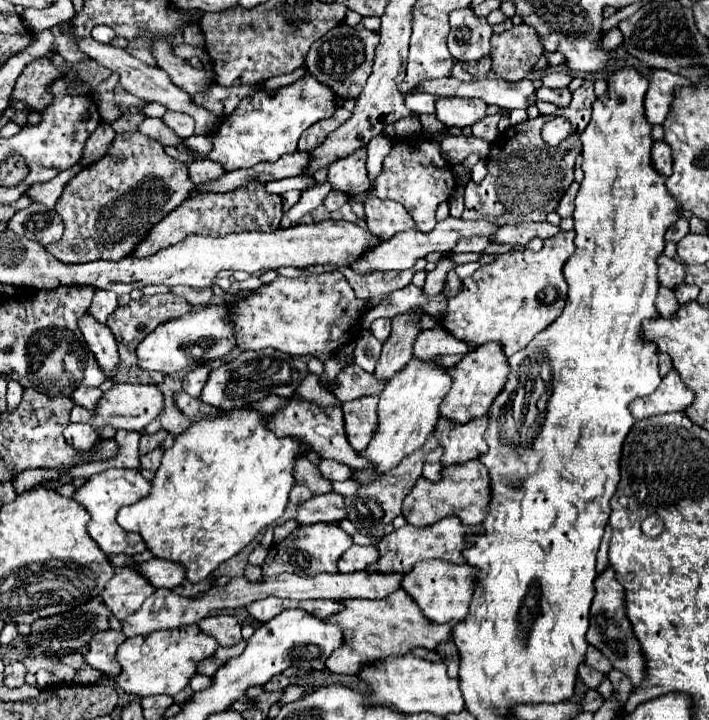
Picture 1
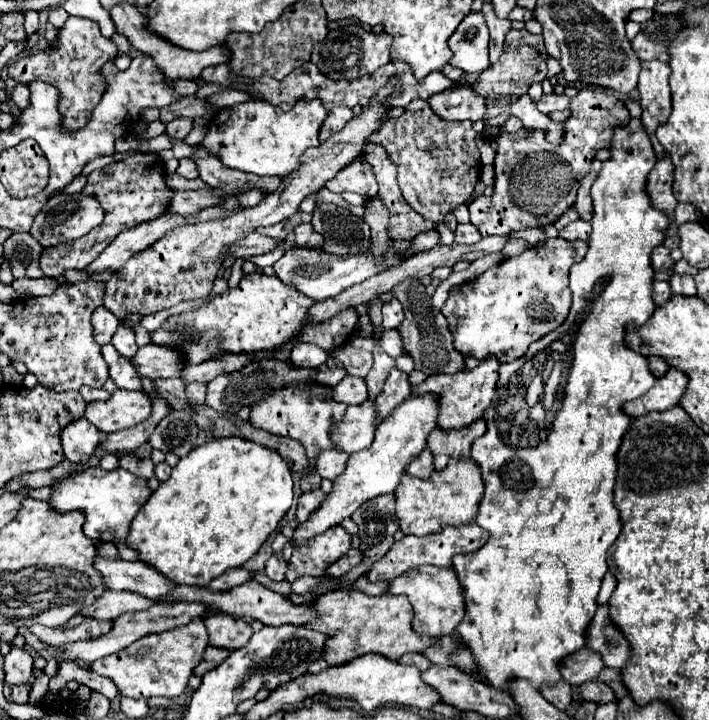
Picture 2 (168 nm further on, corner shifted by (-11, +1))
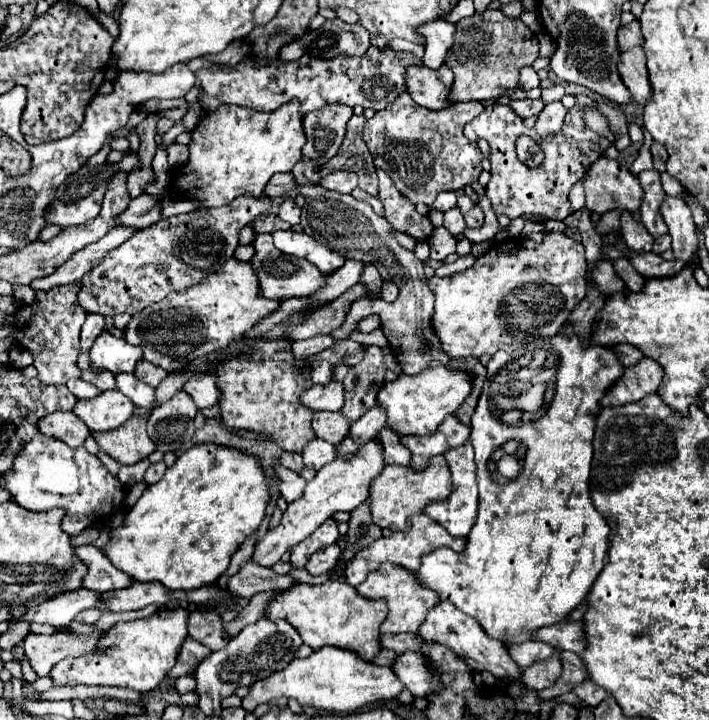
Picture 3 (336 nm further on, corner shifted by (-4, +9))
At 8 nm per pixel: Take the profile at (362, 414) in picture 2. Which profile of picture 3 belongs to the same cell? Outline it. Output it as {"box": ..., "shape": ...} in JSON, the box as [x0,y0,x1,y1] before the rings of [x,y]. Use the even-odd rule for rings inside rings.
{"box":[311,412,349,444],"shape":[[[315,412],[311,424],[315,436],[331,444],[339,444],[347,436],[349,426],[349,420],[345,420],[341,412]]]}

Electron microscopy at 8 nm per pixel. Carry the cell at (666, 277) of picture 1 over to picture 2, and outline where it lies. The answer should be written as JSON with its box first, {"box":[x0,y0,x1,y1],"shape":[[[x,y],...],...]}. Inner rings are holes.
{"box":[652,246,674,276],"shape":[[[666,246],[656,248],[656,252],[652,254],[652,266],[656,268],[656,272],[668,272],[670,276],[674,274],[674,260]]]}

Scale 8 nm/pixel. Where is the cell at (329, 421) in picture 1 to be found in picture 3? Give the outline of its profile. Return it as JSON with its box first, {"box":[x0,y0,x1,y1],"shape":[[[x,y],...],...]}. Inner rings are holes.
{"box":[215,340,315,452],"shape":[[[261,340],[245,354],[223,362],[215,372],[217,388],[221,392],[221,422],[231,430],[245,430],[269,438],[281,450],[301,452],[305,444],[315,438],[311,430],[313,412],[299,402],[301,392],[311,386],[311,376],[309,368],[291,370],[291,364],[305,364],[305,360],[293,356],[289,340]]]}

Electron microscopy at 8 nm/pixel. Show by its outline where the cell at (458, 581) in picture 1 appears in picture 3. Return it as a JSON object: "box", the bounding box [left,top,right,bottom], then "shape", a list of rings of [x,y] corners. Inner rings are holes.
{"box":[355,564,439,634],"shape":[[[381,564],[381,568],[377,568],[375,572],[369,572],[367,580],[363,584],[359,584],[355,588],[359,592],[359,596],[367,598],[367,600],[385,600],[389,614],[385,618],[385,622],[381,624],[381,632],[389,632],[389,634],[401,634],[401,632],[417,632],[419,626],[423,624],[429,608],[433,608],[433,604],[439,602],[439,596],[435,592],[429,592],[427,588],[421,588],[421,584],[417,584],[417,580],[413,580],[413,572],[409,572],[407,568],[397,568],[395,564]]]}

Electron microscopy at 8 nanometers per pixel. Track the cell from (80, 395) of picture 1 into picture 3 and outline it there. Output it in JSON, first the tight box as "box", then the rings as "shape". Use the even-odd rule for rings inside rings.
{"box":[67,378,101,400],"shape":[[[73,378],[73,380],[69,380],[67,382],[67,388],[73,392],[73,396],[75,398],[85,398],[85,400],[89,400],[89,398],[95,398],[95,396],[99,396],[101,394],[101,390],[95,386],[95,384],[89,384],[89,382],[85,382],[85,380],[81,380],[81,378]]]}

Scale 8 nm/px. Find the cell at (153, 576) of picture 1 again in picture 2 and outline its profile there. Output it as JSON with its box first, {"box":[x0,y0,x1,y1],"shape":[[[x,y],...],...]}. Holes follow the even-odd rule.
{"box":[94,558,178,598],"shape":[[[98,558],[94,566],[102,572],[104,582],[110,590],[130,590],[148,598],[158,598],[172,592],[178,584],[158,572],[146,562],[126,562],[126,560],[106,560]]]}

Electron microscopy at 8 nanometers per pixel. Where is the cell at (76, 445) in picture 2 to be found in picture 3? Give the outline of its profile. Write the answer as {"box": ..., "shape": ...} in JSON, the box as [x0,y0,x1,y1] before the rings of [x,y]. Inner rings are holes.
{"box":[37,412,89,448],"shape":[[[73,412],[47,414],[37,422],[37,428],[47,436],[65,440],[65,444],[69,444],[71,448],[83,446],[85,438],[89,436],[89,428],[85,428],[85,424],[81,424],[81,420],[73,416]]]}

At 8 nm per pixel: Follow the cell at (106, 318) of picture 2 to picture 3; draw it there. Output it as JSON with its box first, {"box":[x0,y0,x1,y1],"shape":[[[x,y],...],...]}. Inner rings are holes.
{"box":[81,314,105,350],"shape":[[[87,314],[87,320],[81,328],[81,350],[89,350],[95,342],[95,338],[105,330],[105,318],[97,314]]]}

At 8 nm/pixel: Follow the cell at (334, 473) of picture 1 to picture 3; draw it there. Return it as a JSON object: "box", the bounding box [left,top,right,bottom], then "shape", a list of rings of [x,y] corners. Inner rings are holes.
{"box":[301,438,335,470],"shape":[[[315,438],[315,440],[311,440],[311,442],[303,448],[301,456],[303,456],[305,466],[315,468],[315,470],[321,470],[327,462],[331,462],[331,460],[335,458],[335,446],[329,444],[329,442],[325,442],[325,440]]]}

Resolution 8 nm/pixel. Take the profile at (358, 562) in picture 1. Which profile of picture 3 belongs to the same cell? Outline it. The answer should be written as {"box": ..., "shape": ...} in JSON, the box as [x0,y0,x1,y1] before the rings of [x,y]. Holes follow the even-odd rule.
{"box":[305,544,341,576],"shape":[[[337,544],[329,546],[329,548],[323,548],[323,550],[315,552],[315,554],[309,558],[305,570],[307,570],[311,576],[319,576],[319,574],[323,574],[323,572],[329,572],[329,570],[337,564],[339,554],[341,554],[341,550],[337,548]]]}

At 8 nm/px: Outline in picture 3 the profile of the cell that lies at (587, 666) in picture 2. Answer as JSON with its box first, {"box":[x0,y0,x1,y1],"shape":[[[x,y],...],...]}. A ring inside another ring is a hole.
{"box":[507,640,555,668],"shape":[[[533,640],[507,646],[507,650],[509,650],[509,656],[511,656],[521,668],[525,668],[525,666],[537,662],[537,660],[545,660],[545,658],[549,658],[549,656],[555,654],[555,650],[553,650],[551,644],[533,642]]]}

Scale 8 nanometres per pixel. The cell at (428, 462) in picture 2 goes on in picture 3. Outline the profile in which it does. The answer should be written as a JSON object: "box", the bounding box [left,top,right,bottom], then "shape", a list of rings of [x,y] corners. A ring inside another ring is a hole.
{"box":[377,428,409,466],"shape":[[[381,428],[377,436],[379,436],[379,442],[383,444],[385,464],[401,464],[401,466],[409,464],[409,450],[401,444],[401,438],[397,438],[395,432],[391,432],[389,428]]]}

